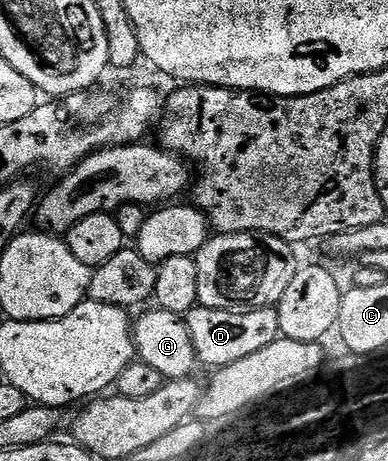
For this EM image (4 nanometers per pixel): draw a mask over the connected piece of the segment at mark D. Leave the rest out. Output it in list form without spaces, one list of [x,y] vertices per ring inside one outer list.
[[[197,307],[186,314],[190,339],[194,339],[196,360],[201,366],[223,367],[262,351],[262,347],[274,343],[281,337],[278,327],[278,311],[274,307],[266,309],[205,309]]]

